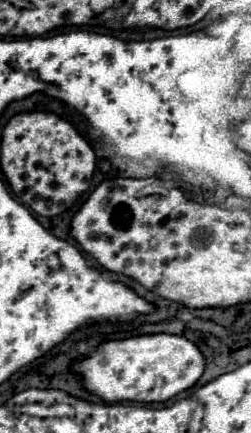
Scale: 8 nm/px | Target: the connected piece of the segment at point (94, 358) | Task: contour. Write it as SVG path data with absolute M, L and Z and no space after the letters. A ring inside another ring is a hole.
M143 335L123 341L107 341L87 359L75 361L73 371L83 375L83 385L103 401L163 403L193 387L203 375L205 359L195 343L179 335Z

